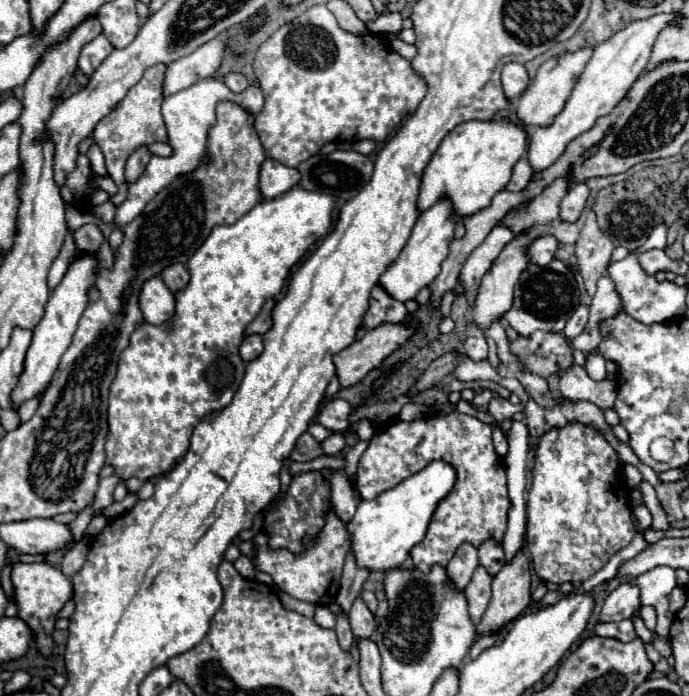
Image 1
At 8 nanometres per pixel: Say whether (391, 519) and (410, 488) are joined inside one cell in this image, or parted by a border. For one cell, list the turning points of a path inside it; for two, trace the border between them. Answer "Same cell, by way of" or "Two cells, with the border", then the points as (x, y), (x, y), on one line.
Same cell, by way of (399, 504)

